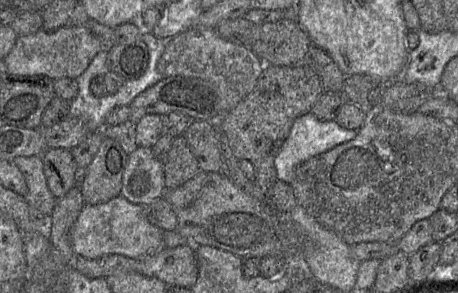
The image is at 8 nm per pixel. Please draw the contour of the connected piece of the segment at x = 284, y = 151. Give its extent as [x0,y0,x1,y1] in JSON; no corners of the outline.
[274,112,358,184]

